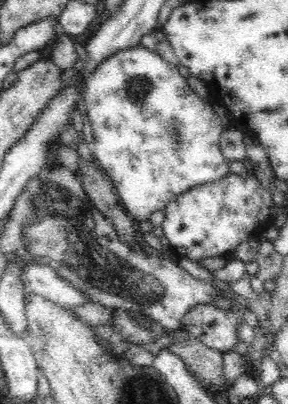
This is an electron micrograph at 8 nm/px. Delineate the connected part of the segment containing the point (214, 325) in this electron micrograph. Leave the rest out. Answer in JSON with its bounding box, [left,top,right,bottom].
[181,304,245,353]

